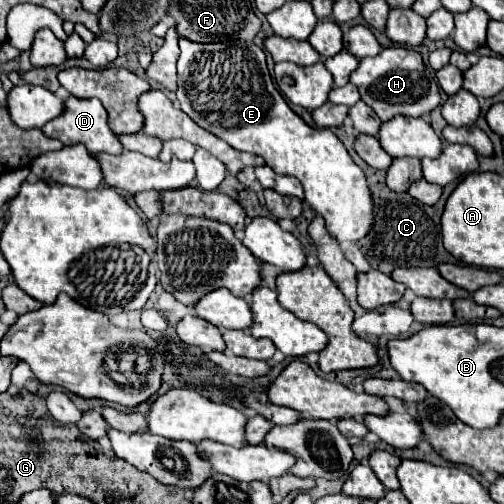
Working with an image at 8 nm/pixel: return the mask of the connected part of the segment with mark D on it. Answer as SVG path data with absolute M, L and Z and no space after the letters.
M69 96L65 100L65 110L61 112L61 116L49 120L41 130L51 138L59 138L63 144L83 142L91 154L97 154L97 152L121 154L123 152L123 146L117 134L113 134L107 124L107 112L99 100L79 100L75 96Z

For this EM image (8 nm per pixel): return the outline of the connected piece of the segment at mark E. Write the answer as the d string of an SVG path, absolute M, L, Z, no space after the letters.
M179 38L181 56L177 60L177 100L181 104L181 110L197 122L201 128L209 130L217 138L225 140L237 150L243 152L255 152L263 156L265 164L271 166L277 174L289 174L295 176L303 184L305 202L323 216L325 226L333 238L339 242L343 240L357 240L363 238L369 232L369 226L373 224L373 202L367 188L367 180L363 170L353 162L345 146L339 142L339 138L329 128L311 128L303 122L283 100L283 96L277 92L271 74L267 70L265 52L255 46L253 42L243 40L225 40L225 42L191 42L187 38Z

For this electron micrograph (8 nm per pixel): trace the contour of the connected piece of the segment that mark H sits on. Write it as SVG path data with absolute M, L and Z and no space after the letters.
M391 46L383 48L373 58L363 58L359 62L359 68L351 74L351 82L359 88L361 100L375 110L381 122L387 122L397 114L421 118L423 114L429 114L431 110L441 106L437 78L427 70L421 54L409 48Z

